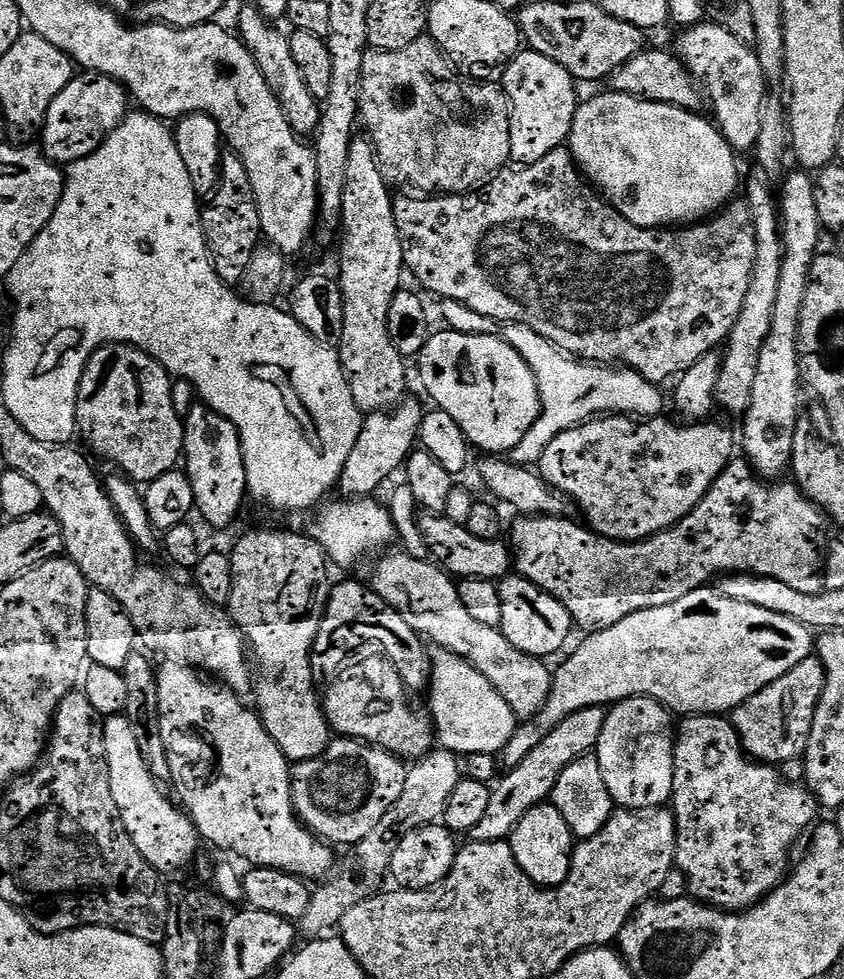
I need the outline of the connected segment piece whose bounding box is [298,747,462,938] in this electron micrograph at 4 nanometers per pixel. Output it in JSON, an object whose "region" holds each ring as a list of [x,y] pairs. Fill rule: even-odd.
{"region":[[[437,747],[428,755],[417,759],[413,764],[416,765],[411,765],[408,768],[406,786],[402,786],[402,795],[398,798],[398,802],[394,802],[394,806],[390,806],[390,810],[386,810],[382,822],[378,822],[378,826],[374,826],[374,830],[370,830],[370,834],[366,834],[366,838],[362,838],[362,842],[355,845],[356,868],[364,880],[356,880],[356,876],[352,872],[344,872],[341,876],[333,875],[331,878],[325,879],[319,885],[321,888],[317,887],[313,891],[310,907],[306,910],[303,918],[298,921],[298,932],[301,937],[320,938],[331,933],[328,932],[331,928],[332,931],[339,929],[346,910],[350,910],[350,906],[358,906],[358,902],[366,899],[370,890],[375,889],[372,887],[383,876],[387,877],[391,873],[392,859],[394,853],[398,851],[398,845],[401,844],[402,838],[406,838],[406,834],[410,834],[422,826],[443,821],[446,802],[450,798],[450,794],[454,794],[454,790],[458,790],[462,779],[461,757],[446,748]]]}

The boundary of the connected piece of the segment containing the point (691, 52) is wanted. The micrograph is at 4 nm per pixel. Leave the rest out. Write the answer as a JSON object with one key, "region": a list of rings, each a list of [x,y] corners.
{"region":[[[711,22],[695,24],[693,28],[683,29],[679,35],[674,51],[700,85],[710,108],[712,104],[712,112],[716,115],[714,123],[724,135],[725,142],[737,154],[751,153],[758,142],[758,133],[762,131],[764,106],[770,96],[770,85],[762,72],[762,62],[758,62],[755,51],[749,45],[738,42],[730,30],[722,30],[722,26]]]}

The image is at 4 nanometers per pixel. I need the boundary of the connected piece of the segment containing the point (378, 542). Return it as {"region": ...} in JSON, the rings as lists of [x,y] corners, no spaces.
{"region":[[[356,498],[351,502],[344,502],[348,504],[332,504],[317,518],[314,539],[327,552],[333,565],[341,564],[342,567],[348,568],[351,564],[366,559],[371,552],[379,553],[387,549],[387,544],[397,539],[396,527],[389,509],[385,505],[383,508],[382,505],[375,504],[374,501],[372,498]]]}

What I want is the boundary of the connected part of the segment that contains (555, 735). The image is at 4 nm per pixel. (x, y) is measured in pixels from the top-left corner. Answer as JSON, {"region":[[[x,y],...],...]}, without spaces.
{"region":[[[587,708],[570,714],[570,718],[554,726],[552,733],[542,738],[542,742],[538,742],[538,746],[534,746],[534,750],[530,750],[530,754],[526,754],[516,768],[503,773],[502,779],[492,788],[490,807],[486,809],[482,822],[478,822],[470,833],[471,839],[478,842],[507,841],[518,822],[522,822],[534,806],[545,803],[551,797],[562,770],[566,770],[570,762],[589,755],[595,749],[598,738],[602,738],[607,717],[604,708]]]}

